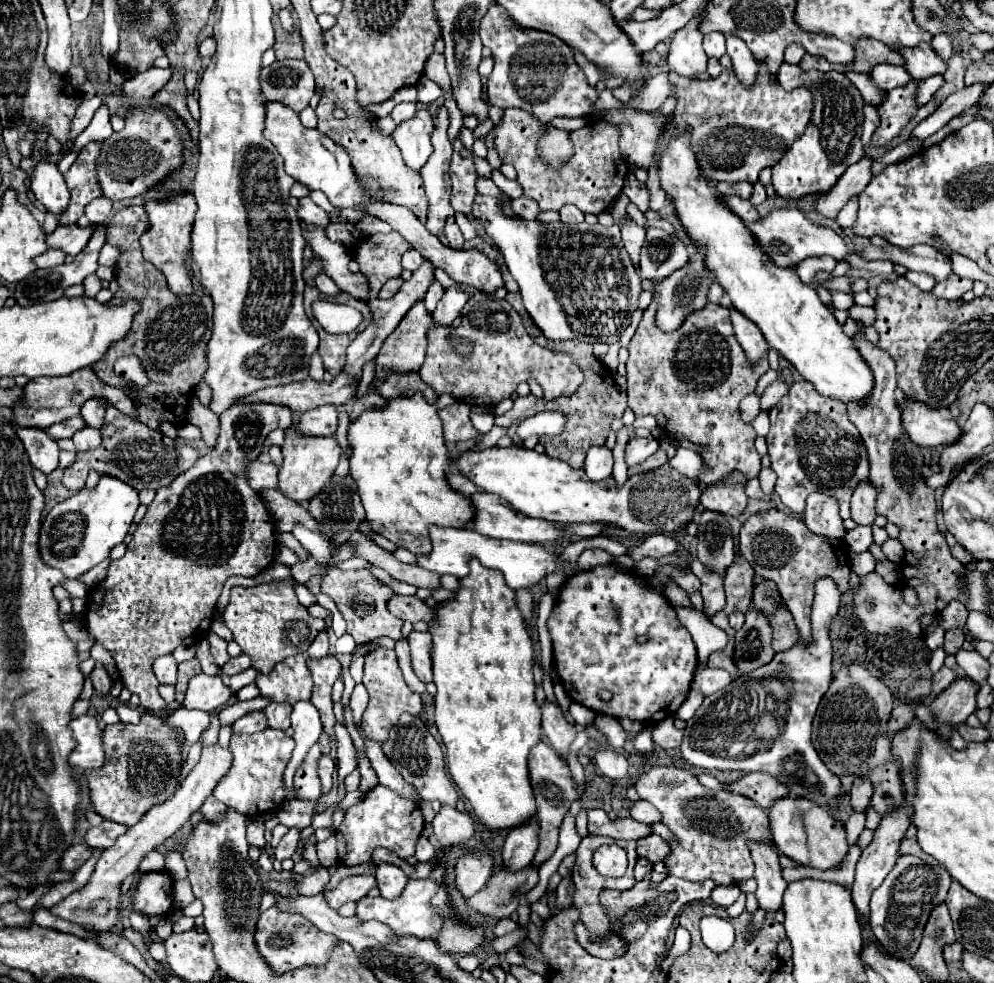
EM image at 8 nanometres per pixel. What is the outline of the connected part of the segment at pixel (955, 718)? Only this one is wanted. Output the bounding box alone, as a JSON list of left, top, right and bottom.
[930,679,976,727]

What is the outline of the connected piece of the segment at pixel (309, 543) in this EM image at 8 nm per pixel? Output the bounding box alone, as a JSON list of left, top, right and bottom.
[292,527,330,567]

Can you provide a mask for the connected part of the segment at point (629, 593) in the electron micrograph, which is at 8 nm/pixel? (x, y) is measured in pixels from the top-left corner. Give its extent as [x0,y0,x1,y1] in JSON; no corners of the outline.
[548,565,696,723]

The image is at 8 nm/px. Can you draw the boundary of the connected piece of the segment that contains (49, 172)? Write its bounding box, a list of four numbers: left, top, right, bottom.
[30,161,70,215]

